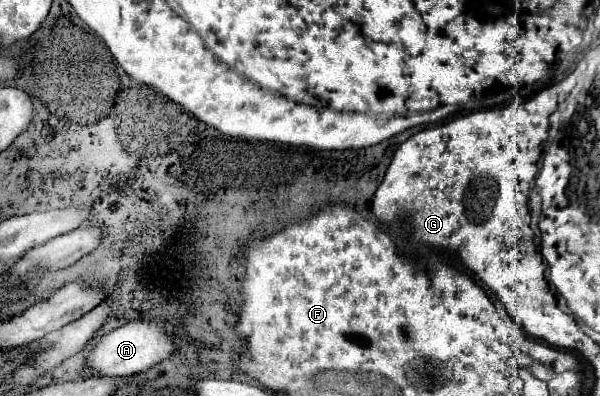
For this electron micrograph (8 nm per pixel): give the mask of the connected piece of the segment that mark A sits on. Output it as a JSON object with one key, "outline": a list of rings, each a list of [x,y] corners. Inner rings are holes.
{"outline":[[[134,321],[134,323],[126,323],[106,335],[102,335],[98,339],[98,343],[92,347],[92,351],[86,357],[84,369],[90,371],[92,375],[134,375],[140,373],[148,367],[152,367],[154,363],[166,359],[172,353],[172,341],[170,337],[164,333],[162,323],[154,323],[154,321]]]}

